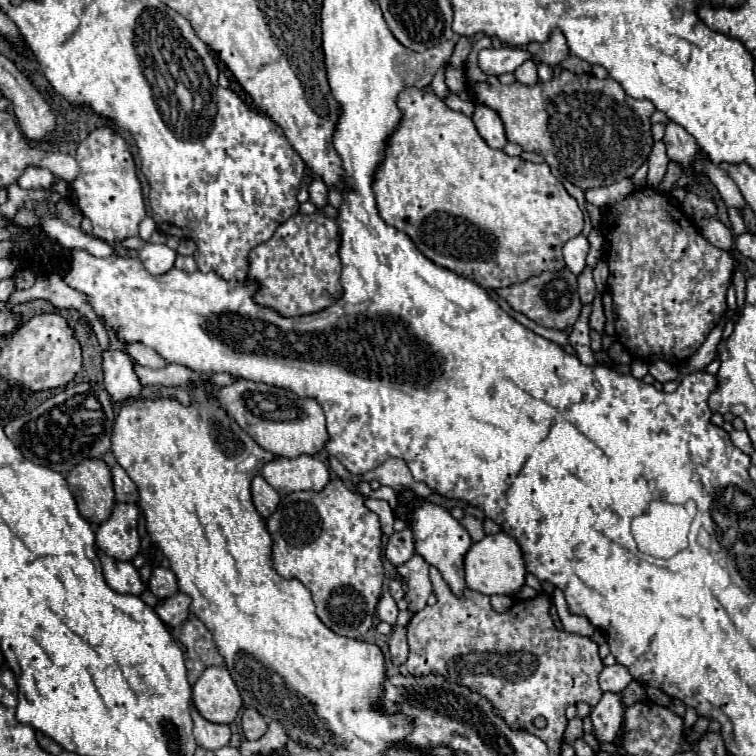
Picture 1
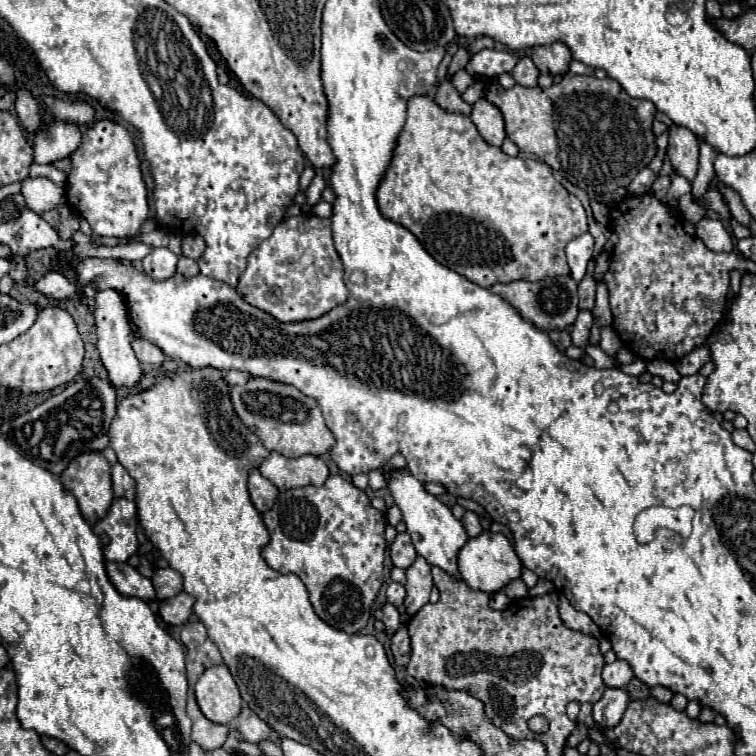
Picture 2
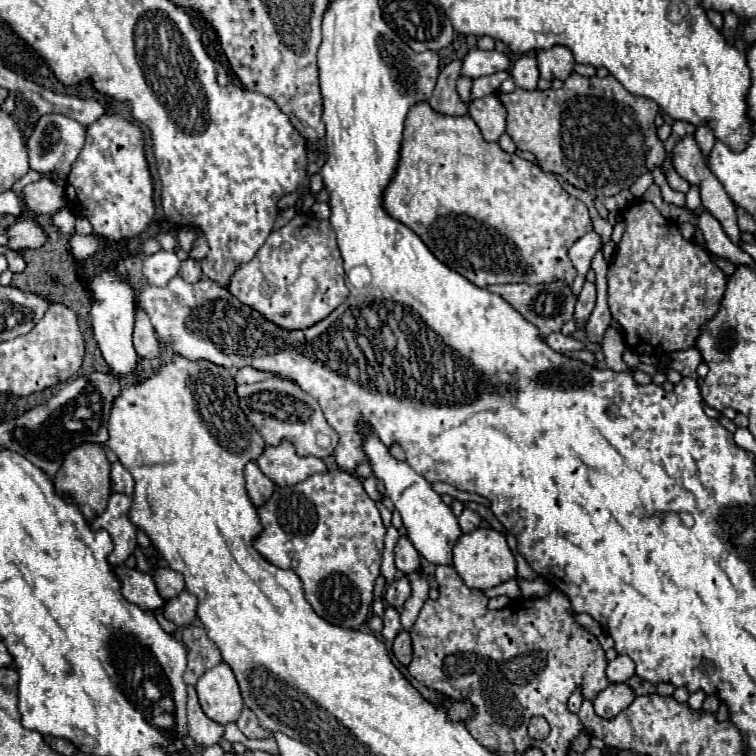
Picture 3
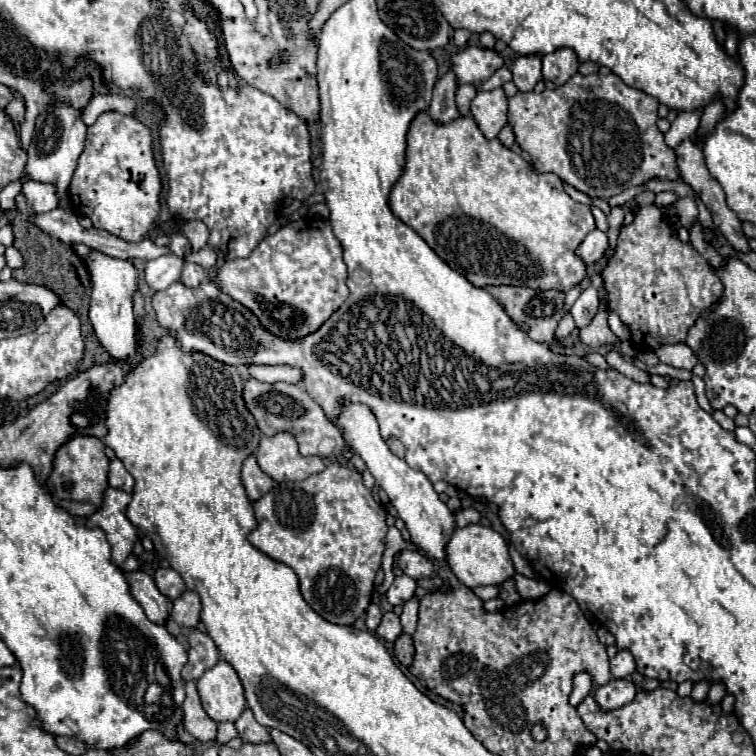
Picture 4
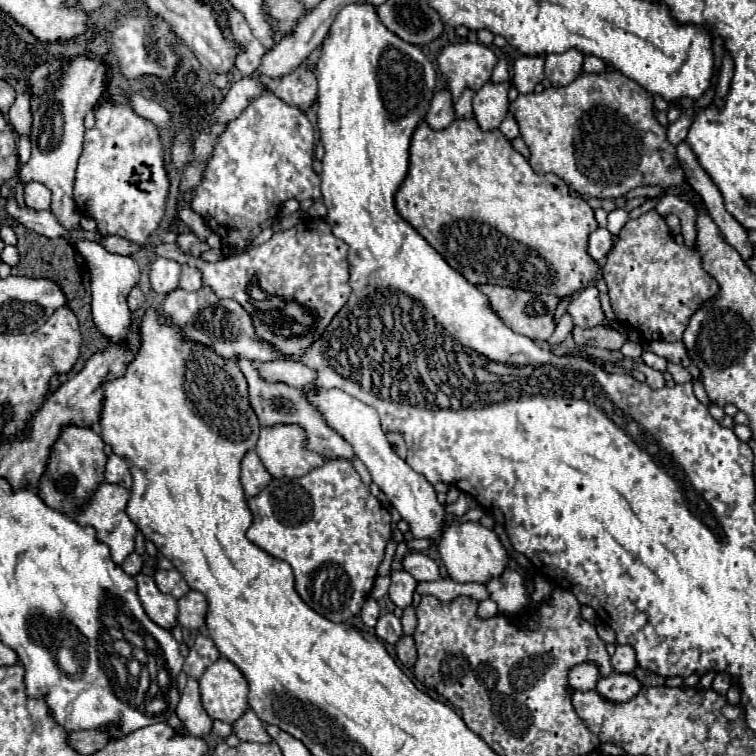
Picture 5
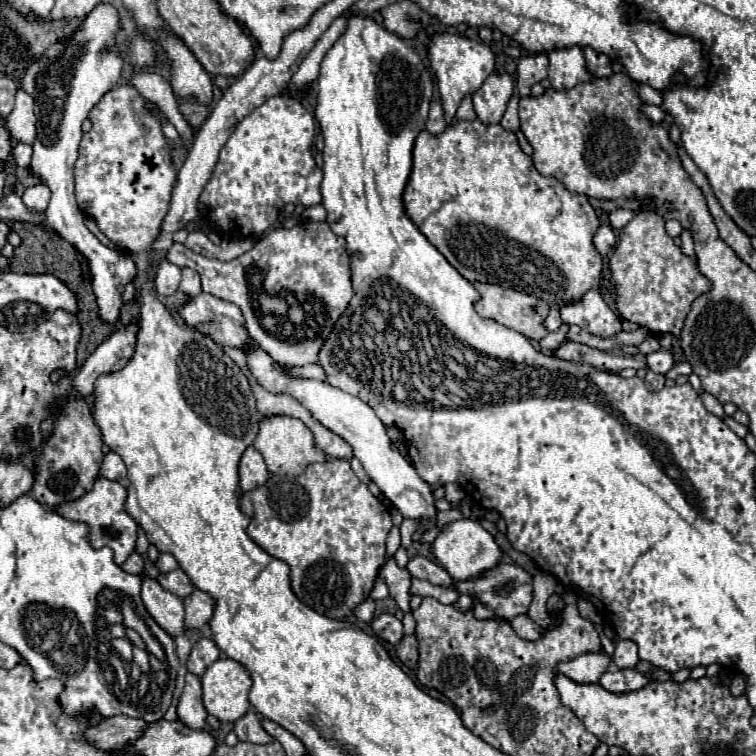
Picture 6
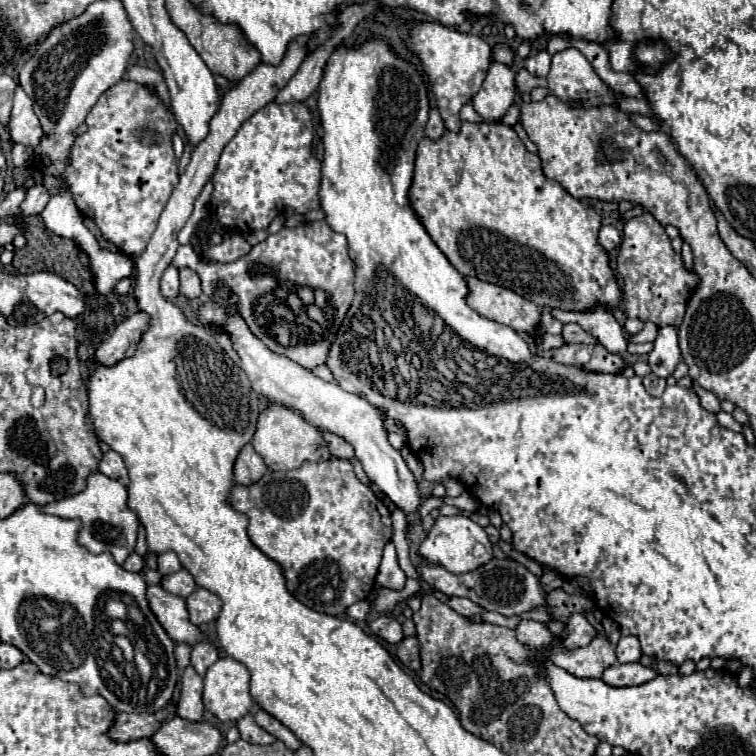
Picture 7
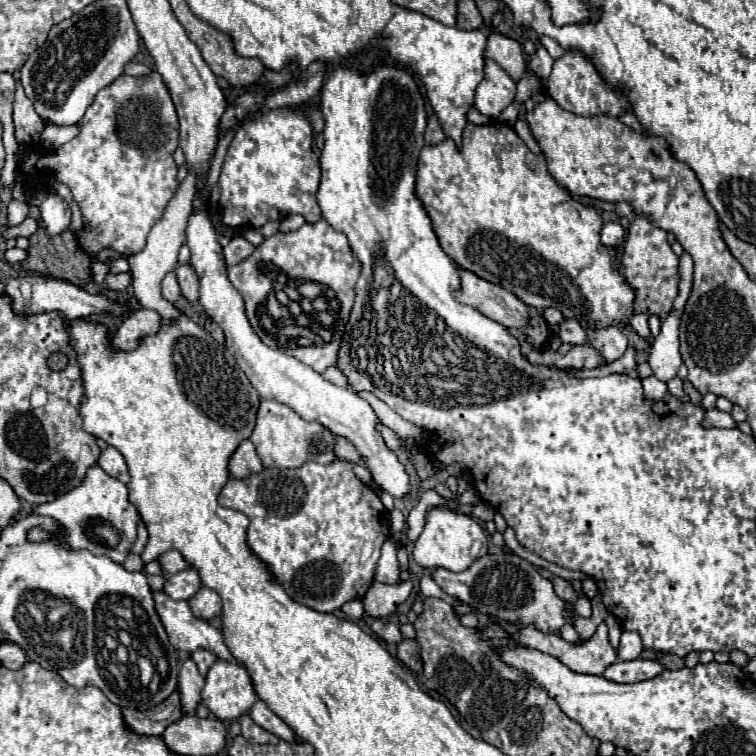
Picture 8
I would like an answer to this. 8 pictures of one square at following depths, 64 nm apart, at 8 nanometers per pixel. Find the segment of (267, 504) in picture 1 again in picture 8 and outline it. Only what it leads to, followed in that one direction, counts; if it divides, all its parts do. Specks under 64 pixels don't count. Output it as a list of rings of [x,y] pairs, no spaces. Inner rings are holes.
[[[250,440],[242,442],[242,444],[236,448],[236,452],[234,452],[232,458],[230,458],[228,468],[230,468],[230,474],[232,474],[234,478],[238,478],[238,480],[244,480],[244,478],[248,478],[248,476],[252,476],[252,474],[260,474],[260,472],[264,470],[262,460],[258,458],[258,454],[256,454],[256,450],[254,450],[254,444],[252,444]]]

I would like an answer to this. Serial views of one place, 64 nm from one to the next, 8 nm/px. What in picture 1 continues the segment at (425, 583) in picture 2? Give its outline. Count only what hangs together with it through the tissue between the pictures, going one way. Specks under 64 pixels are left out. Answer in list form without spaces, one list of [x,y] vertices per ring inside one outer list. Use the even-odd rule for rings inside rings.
[[[414,554],[408,562],[394,566],[392,570],[392,578],[402,576],[404,582],[408,584],[408,592],[406,592],[406,600],[408,600],[408,608],[410,612],[418,612],[426,606],[428,596],[432,594],[432,584],[428,578],[428,564],[424,562],[422,556]]]

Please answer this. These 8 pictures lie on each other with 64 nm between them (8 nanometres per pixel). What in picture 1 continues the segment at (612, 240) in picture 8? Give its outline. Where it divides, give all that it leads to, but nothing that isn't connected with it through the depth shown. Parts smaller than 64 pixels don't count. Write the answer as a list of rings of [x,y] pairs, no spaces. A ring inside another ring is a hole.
[[[576,236],[564,244],[564,248],[562,248],[564,262],[572,274],[578,276],[584,270],[588,250],[590,250],[590,244],[588,244],[586,236]]]

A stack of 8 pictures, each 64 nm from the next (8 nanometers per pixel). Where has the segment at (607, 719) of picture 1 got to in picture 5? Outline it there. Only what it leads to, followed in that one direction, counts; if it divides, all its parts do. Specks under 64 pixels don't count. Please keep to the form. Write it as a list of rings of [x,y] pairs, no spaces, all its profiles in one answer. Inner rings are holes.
[[[610,674],[606,678],[600,678],[596,686],[598,694],[614,704],[632,700],[640,688],[640,682],[632,674]]]

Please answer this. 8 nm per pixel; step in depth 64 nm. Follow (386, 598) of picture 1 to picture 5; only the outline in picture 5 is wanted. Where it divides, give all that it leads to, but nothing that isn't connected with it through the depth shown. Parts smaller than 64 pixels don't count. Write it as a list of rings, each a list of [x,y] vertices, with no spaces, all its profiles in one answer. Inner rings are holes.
[[[392,612],[380,616],[378,622],[376,622],[376,626],[374,626],[374,630],[376,630],[376,636],[382,638],[384,642],[388,642],[388,644],[396,644],[398,638],[402,636],[400,618],[396,618]]]

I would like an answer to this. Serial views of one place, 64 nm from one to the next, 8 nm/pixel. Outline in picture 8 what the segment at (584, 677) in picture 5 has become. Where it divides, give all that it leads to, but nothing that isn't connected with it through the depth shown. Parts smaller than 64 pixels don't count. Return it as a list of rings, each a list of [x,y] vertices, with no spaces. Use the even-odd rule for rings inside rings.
[[[528,624],[528,626],[522,626],[520,628],[520,636],[518,636],[518,642],[526,648],[536,648],[544,654],[550,654],[554,658],[558,658],[564,666],[568,666],[570,670],[578,672],[578,674],[592,674],[592,676],[602,676],[602,672],[606,670],[606,666],[614,664],[618,660],[616,656],[616,650],[612,648],[612,644],[608,642],[608,630],[606,630],[606,624],[600,624],[596,634],[584,642],[584,644],[568,644],[566,640],[562,640],[560,636],[554,636],[554,634],[544,634],[540,632],[534,624]]]

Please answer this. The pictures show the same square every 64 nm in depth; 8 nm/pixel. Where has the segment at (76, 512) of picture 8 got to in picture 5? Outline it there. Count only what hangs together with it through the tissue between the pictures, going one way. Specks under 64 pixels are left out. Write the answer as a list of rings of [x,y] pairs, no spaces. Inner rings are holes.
[[[102,482],[88,506],[80,514],[76,514],[76,522],[82,526],[92,526],[98,532],[98,538],[108,544],[112,550],[112,558],[116,564],[122,564],[128,554],[134,552],[134,536],[136,536],[136,526],[132,520],[126,516],[126,504],[130,500],[130,492],[122,486],[114,486],[108,482]]]

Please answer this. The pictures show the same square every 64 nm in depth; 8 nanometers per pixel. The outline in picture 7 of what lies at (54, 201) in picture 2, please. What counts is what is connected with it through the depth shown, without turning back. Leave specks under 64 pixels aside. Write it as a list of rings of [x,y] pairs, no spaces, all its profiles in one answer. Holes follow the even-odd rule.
[[[36,184],[26,190],[26,198],[22,202],[22,216],[36,216],[46,208],[46,202],[50,200],[50,192],[42,186]]]

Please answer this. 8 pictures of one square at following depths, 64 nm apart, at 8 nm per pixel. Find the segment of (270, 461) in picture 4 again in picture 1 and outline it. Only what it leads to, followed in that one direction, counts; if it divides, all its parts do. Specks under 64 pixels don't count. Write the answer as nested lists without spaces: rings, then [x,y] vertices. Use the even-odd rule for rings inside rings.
[[[306,454],[298,458],[278,458],[268,462],[260,474],[280,496],[306,490],[320,492],[330,482],[328,466]]]

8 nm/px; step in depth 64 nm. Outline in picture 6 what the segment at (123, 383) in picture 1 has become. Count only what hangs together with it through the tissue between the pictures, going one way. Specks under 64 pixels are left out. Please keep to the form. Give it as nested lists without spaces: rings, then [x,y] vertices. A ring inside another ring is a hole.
[[[112,4],[96,6],[84,20],[82,28],[68,40],[54,44],[44,56],[40,56],[22,78],[22,88],[36,102],[36,140],[30,162],[30,174],[44,182],[50,192],[50,204],[46,208],[46,224],[54,228],[62,238],[72,242],[86,258],[92,274],[92,290],[96,296],[98,316],[108,326],[116,328],[122,312],[122,292],[136,276],[136,264],[124,250],[112,250],[88,232],[84,226],[84,214],[74,198],[74,164],[78,158],[78,146],[82,140],[82,122],[98,100],[116,86],[122,70],[118,54],[110,52],[114,32],[118,30],[118,14]]]

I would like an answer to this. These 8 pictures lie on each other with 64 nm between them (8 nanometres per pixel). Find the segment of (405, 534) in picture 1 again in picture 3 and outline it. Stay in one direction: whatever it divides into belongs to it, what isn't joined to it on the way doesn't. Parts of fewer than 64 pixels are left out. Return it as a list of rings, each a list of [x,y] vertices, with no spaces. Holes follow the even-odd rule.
[[[400,536],[398,542],[396,542],[396,548],[394,548],[394,560],[396,560],[396,568],[404,574],[412,574],[414,570],[420,568],[422,564],[422,558],[420,554],[416,552],[414,544],[410,542],[408,536]]]

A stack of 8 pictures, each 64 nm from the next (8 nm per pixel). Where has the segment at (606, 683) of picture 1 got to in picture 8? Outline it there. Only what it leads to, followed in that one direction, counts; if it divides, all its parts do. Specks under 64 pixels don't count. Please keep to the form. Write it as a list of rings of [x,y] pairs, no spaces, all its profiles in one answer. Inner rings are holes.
[[[622,632],[620,646],[618,646],[618,658],[620,660],[636,660],[642,654],[642,642],[638,632]]]

